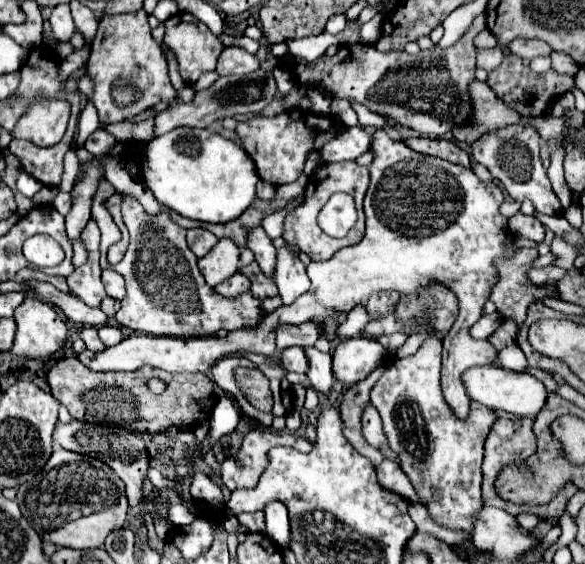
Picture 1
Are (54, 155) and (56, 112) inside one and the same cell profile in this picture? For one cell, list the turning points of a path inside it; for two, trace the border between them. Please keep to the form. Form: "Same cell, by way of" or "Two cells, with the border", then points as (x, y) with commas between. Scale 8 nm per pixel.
Two cells, with the border (13, 139), (25, 139), (42, 148), (49, 148), (58, 144), (67, 131), (71, 115), (70, 102), (68, 99), (61, 98)

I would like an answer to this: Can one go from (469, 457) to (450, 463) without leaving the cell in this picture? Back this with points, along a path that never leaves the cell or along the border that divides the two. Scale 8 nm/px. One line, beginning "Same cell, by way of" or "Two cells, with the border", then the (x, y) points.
Same cell, by way of (459, 454)

